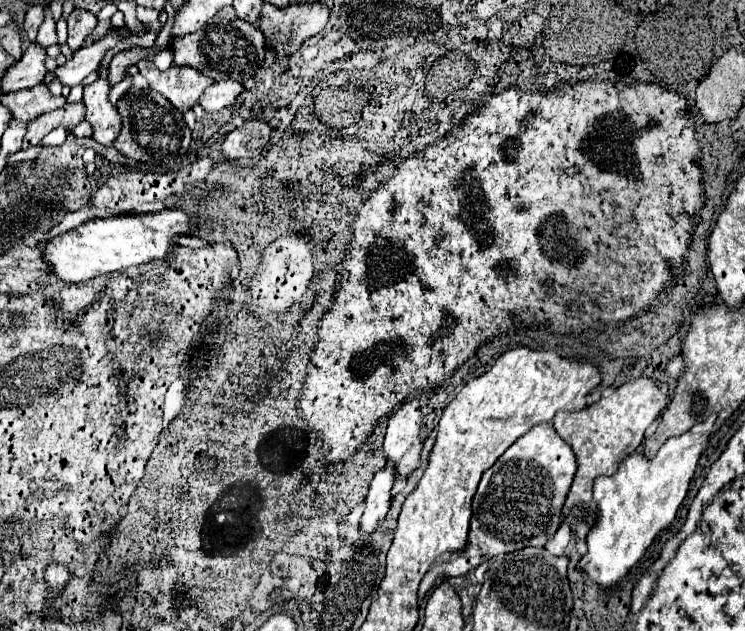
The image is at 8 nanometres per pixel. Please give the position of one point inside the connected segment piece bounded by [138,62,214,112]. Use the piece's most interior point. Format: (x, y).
(182, 86)

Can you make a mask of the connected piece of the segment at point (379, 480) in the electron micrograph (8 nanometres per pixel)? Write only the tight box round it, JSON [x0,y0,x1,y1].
[360,466,396,534]

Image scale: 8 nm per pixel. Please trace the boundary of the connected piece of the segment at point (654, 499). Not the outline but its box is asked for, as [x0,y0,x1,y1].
[578,416,716,588]

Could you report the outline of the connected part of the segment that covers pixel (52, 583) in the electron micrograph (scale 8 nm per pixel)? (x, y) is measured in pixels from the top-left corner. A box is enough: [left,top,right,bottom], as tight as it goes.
[44,562,70,600]

